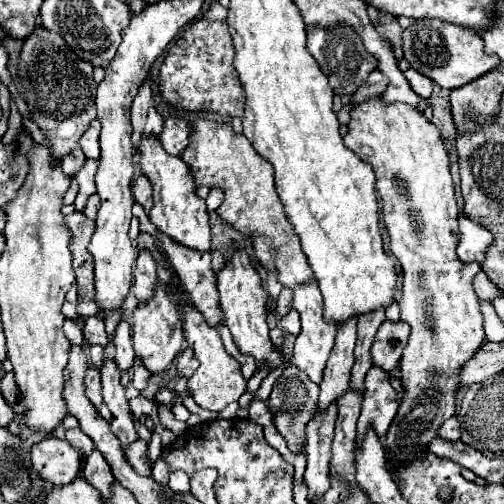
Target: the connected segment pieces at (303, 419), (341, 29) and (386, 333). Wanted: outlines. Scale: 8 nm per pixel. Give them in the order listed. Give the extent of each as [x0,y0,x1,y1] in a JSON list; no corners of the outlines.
[[268,365,318,455],[306,23,376,95],[372,321,410,373]]

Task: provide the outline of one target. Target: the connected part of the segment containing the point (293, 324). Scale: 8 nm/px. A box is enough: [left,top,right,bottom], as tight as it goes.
[280,311,300,335]

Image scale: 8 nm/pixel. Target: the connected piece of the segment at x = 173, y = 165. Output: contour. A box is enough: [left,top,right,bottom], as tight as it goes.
[140,135,210,251]

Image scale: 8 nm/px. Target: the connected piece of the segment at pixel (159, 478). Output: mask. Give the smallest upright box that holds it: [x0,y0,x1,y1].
[152,457,168,485]

